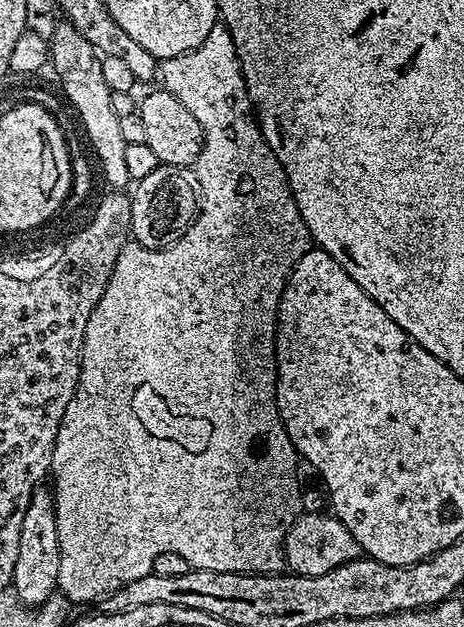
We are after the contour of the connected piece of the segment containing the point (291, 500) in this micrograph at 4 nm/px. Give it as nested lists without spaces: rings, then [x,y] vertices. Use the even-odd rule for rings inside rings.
[[[218,25],[211,29],[211,33],[203,41],[203,45],[199,45],[193,51],[183,53],[179,57],[171,57],[170,59],[160,60],[159,63],[159,83],[166,91],[170,91],[175,97],[179,97],[179,101],[183,101],[183,105],[187,105],[187,109],[195,116],[195,121],[199,121],[199,125],[205,134],[205,140],[201,146],[201,152],[196,161],[196,166],[201,167],[201,172],[195,175],[196,182],[199,184],[199,210],[196,219],[189,224],[189,228],[185,234],[172,243],[170,247],[164,247],[162,251],[155,249],[147,249],[140,247],[138,243],[128,242],[123,250],[119,253],[119,257],[115,261],[115,269],[111,273],[111,277],[107,281],[107,289],[103,289],[103,297],[99,297],[99,301],[95,305],[95,309],[91,313],[91,317],[87,321],[87,329],[83,337],[83,345],[81,346],[81,368],[79,369],[79,381],[75,393],[71,397],[71,405],[67,405],[67,413],[63,413],[63,421],[59,425],[59,433],[55,441],[55,449],[53,450],[53,465],[51,468],[51,490],[53,493],[53,504],[55,505],[55,513],[57,514],[57,528],[59,529],[59,549],[61,556],[59,557],[59,577],[57,578],[57,586],[60,594],[64,595],[69,600],[70,604],[77,605],[77,603],[91,603],[100,601],[105,596],[110,595],[112,591],[118,591],[120,587],[125,587],[131,581],[135,581],[138,577],[150,574],[152,572],[152,563],[155,557],[158,557],[157,551],[162,553],[175,553],[181,551],[180,556],[183,561],[193,559],[190,568],[195,564],[201,563],[198,571],[210,571],[213,567],[258,567],[261,572],[268,568],[268,563],[273,558],[278,558],[279,548],[282,546],[285,538],[285,533],[289,529],[290,523],[293,522],[295,516],[298,514],[297,498],[300,497],[301,491],[297,488],[297,463],[299,464],[299,456],[293,447],[291,437],[287,437],[287,429],[283,425],[281,415],[277,412],[277,400],[275,398],[275,388],[277,386],[277,310],[279,309],[279,301],[281,294],[285,288],[285,281],[288,279],[290,273],[293,272],[293,266],[301,260],[307,252],[311,250],[311,240],[309,238],[309,230],[303,221],[303,217],[299,213],[299,209],[293,200],[293,194],[289,188],[289,182],[285,179],[285,171],[281,168],[281,164],[277,161],[276,150],[268,147],[265,143],[264,137],[261,135],[261,128],[255,118],[255,108],[249,102],[249,93],[245,89],[245,78],[241,72],[241,63],[237,60],[237,50],[231,41],[231,33],[223,25]],[[213,397],[223,397],[223,421],[217,421],[219,425],[223,423],[223,429],[219,427],[217,435],[221,435],[217,441],[209,441],[207,449],[203,453],[197,455],[189,455],[189,447],[181,445],[181,417],[189,415],[189,403],[199,403],[201,411],[207,413],[209,411],[209,399]]]

